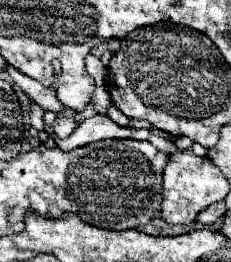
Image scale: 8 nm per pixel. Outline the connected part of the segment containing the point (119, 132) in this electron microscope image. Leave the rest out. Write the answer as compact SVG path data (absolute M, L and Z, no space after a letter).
M96 113L94 117L82 121L80 127L68 139L56 139L56 145L62 151L70 151L70 149L100 141L100 139L126 139L126 137L132 137L134 131L136 131L134 127L122 127L114 123L108 115Z

